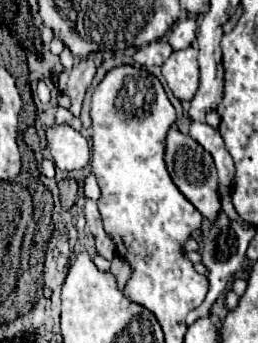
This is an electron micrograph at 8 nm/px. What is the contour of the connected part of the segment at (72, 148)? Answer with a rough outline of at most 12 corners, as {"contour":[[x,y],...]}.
{"contour":[[69,125],[47,127],[47,145],[61,171],[83,169],[89,141]]}

